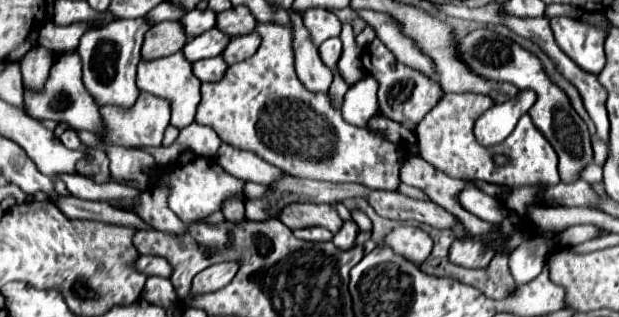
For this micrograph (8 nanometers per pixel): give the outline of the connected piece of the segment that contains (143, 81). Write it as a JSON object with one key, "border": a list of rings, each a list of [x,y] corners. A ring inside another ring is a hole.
{"border":[[[181,52],[165,56],[165,58],[157,58],[151,62],[139,62],[137,68],[137,88],[141,92],[153,94],[157,98],[165,98],[171,102],[171,124],[177,128],[185,128],[195,120],[195,112],[197,112],[197,104],[199,104],[199,86],[201,82],[193,76],[191,72],[191,62],[187,62],[183,58]]]}

